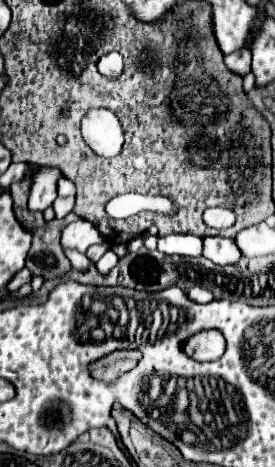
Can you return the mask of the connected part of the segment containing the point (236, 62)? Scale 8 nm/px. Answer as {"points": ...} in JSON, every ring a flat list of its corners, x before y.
{"points":[[246,48,232,52,232,54,224,56,224,64,230,72,236,72,238,76,244,78,250,72,250,52]]}

